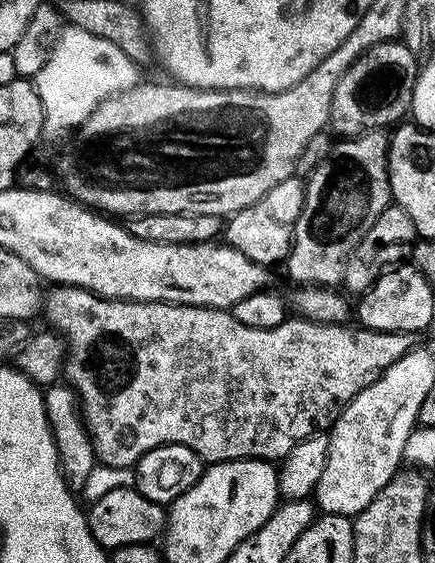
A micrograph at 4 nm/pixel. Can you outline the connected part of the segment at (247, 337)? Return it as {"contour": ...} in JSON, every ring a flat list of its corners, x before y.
{"contour":[[62,285,50,289,53,290,51,290,50,293,48,290,47,296,43,301,43,313,46,313,46,315,49,316,49,321,51,323,49,325,52,326,54,330,67,335,68,358,63,366,64,376,69,376,69,378,67,378,68,384,79,398,79,408,83,414,84,425,92,440,96,460,100,462,102,466,113,466,115,468,132,466,142,453,151,451,160,445,186,445,187,447,191,447,191,451,198,453,198,455,201,456,201,460,206,463,216,463,218,461,247,461,250,459,267,461,270,463,280,462,289,454,291,447,296,441,307,439,315,432,328,430,333,422,336,421,337,416,341,414,342,409,349,404,351,398,355,395,359,395,359,391,366,389,372,381,376,381,377,378,384,373,387,367,391,367,391,363,398,361,403,354,410,352,415,345,415,342,413,342,415,337,412,332,381,332,379,330,364,327,356,327,357,329,352,329,349,325,337,325,338,323,330,323,328,321,311,321,300,315,294,315,294,317,290,316,283,323,279,323,279,327,249,327,247,323,241,323,239,319,235,319,235,315,228,309,204,309,201,305,170,305,168,301,114,301,111,297,98,297,96,293,91,293,88,289,79,289,75,285]]}

